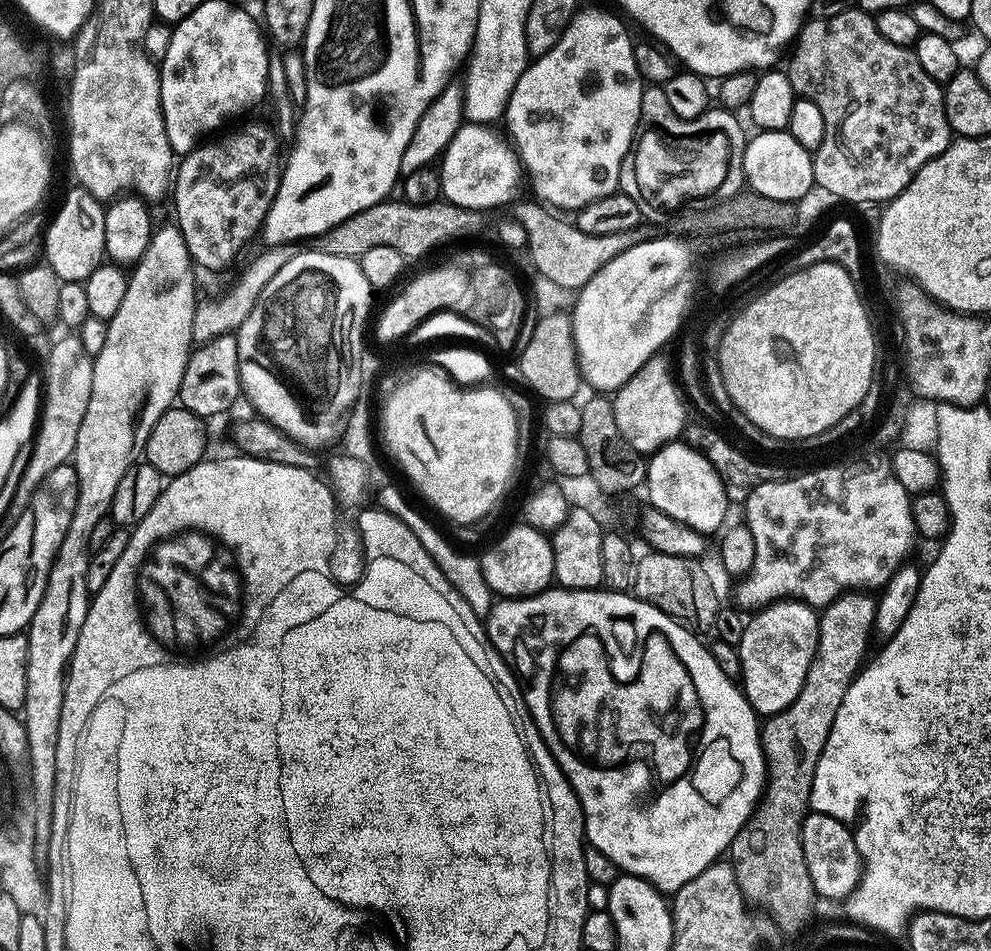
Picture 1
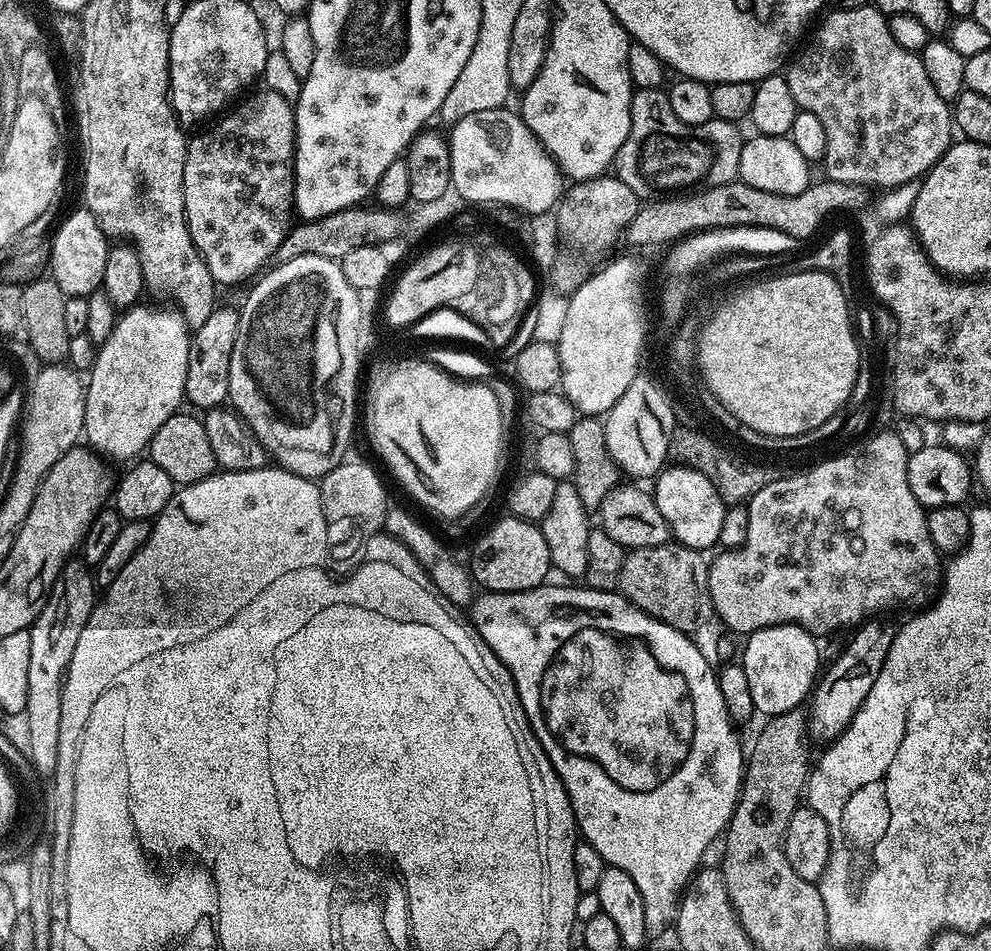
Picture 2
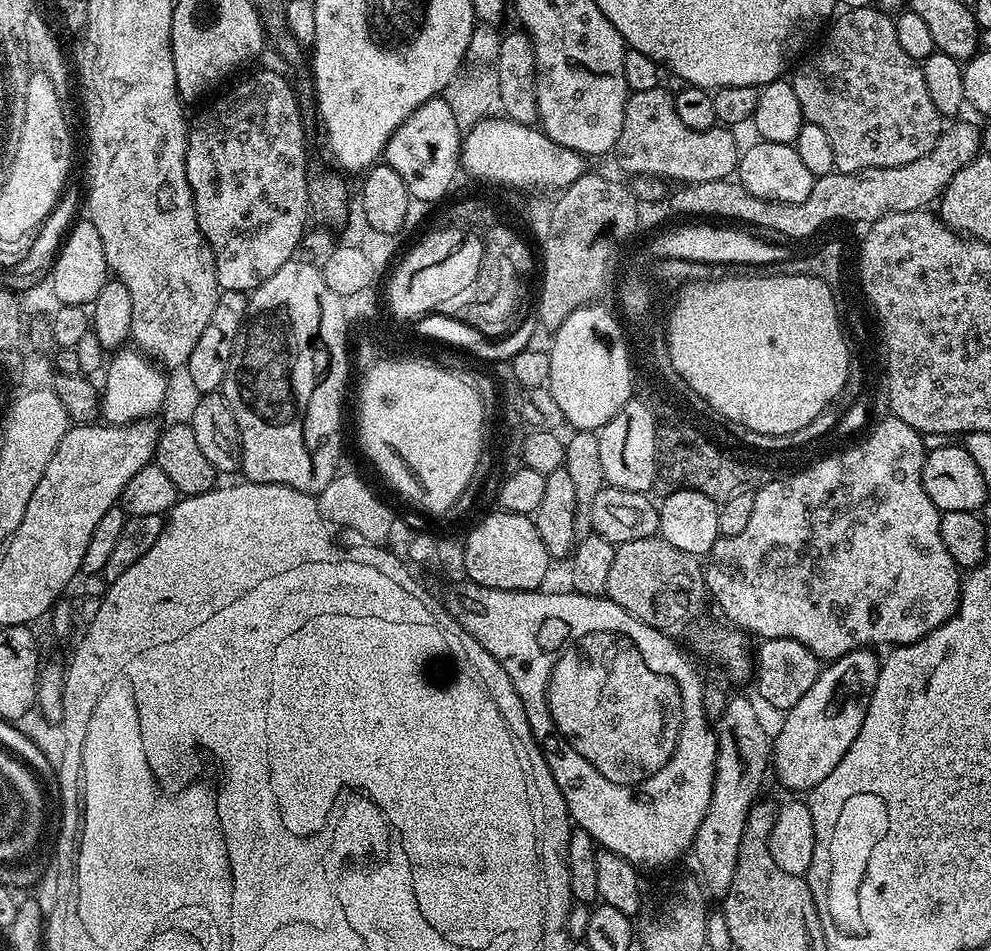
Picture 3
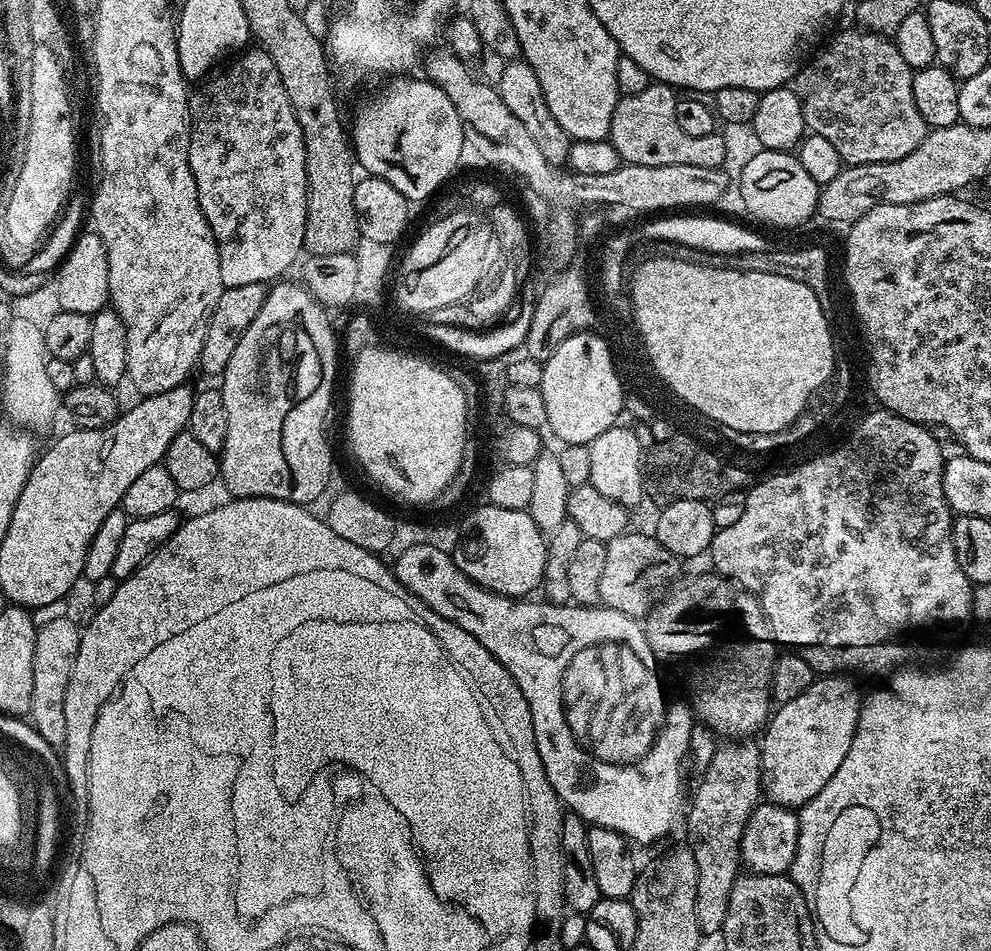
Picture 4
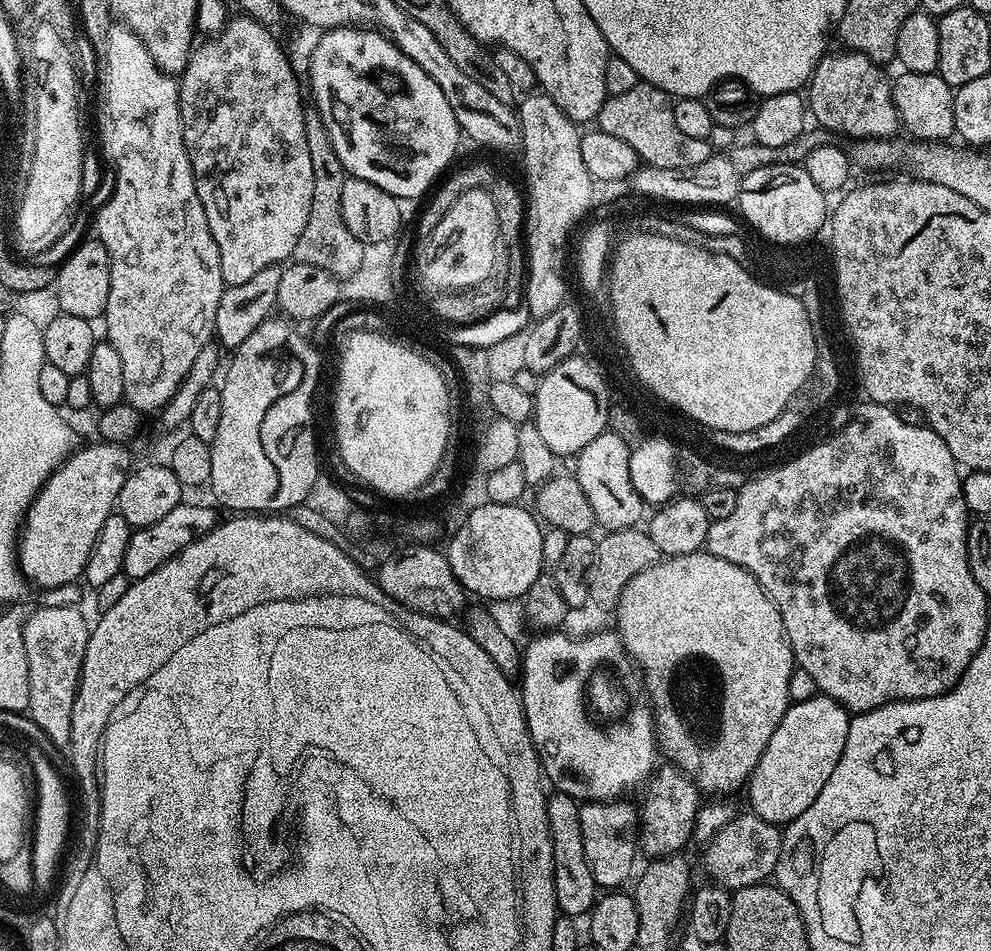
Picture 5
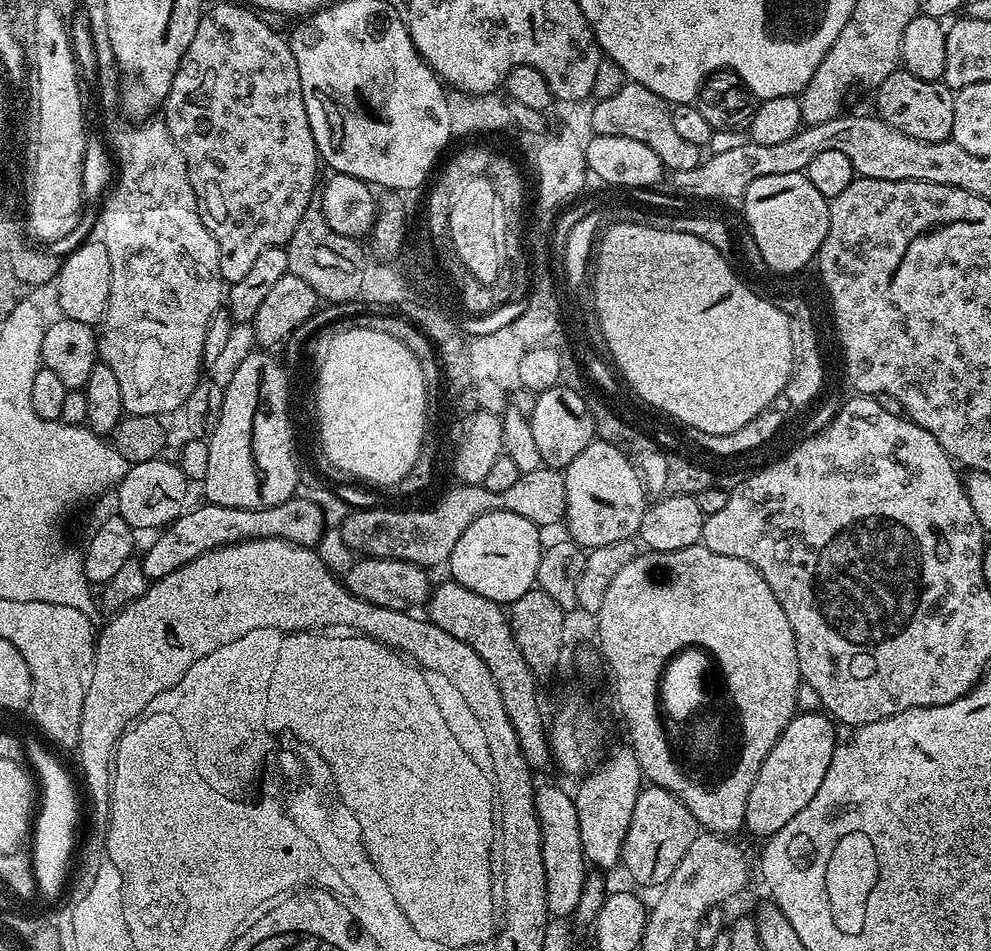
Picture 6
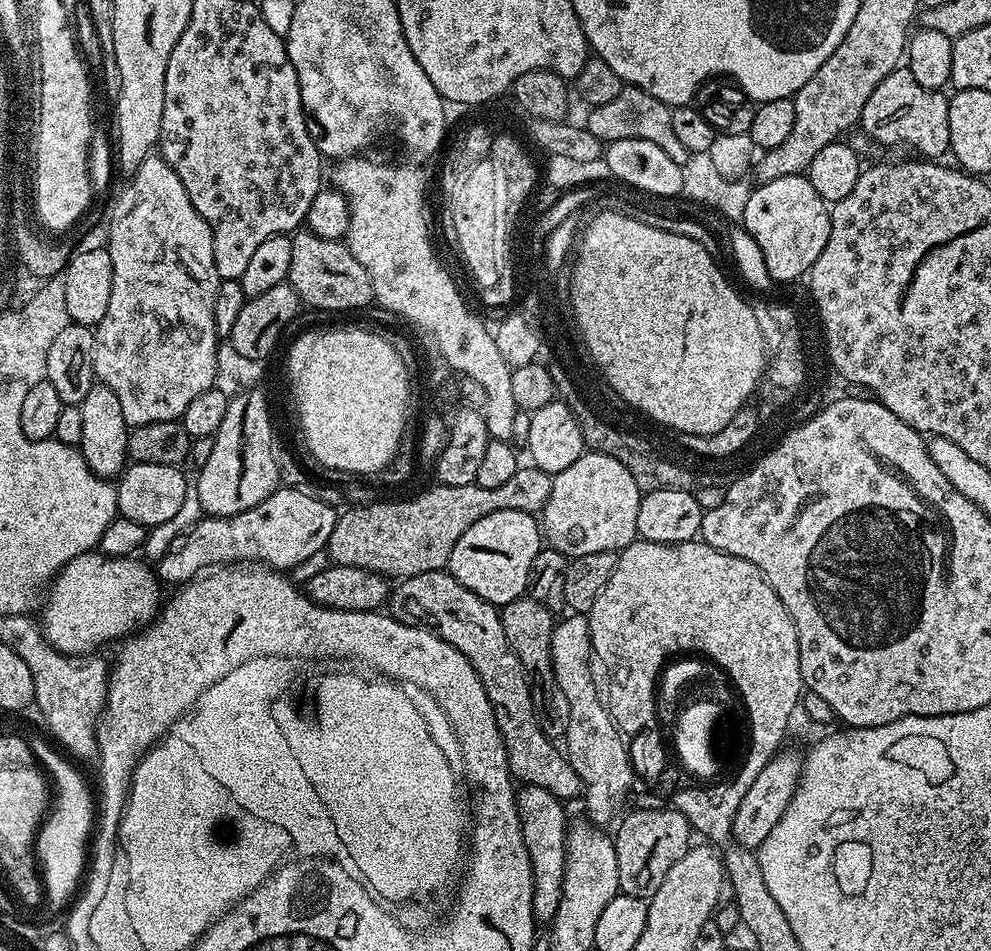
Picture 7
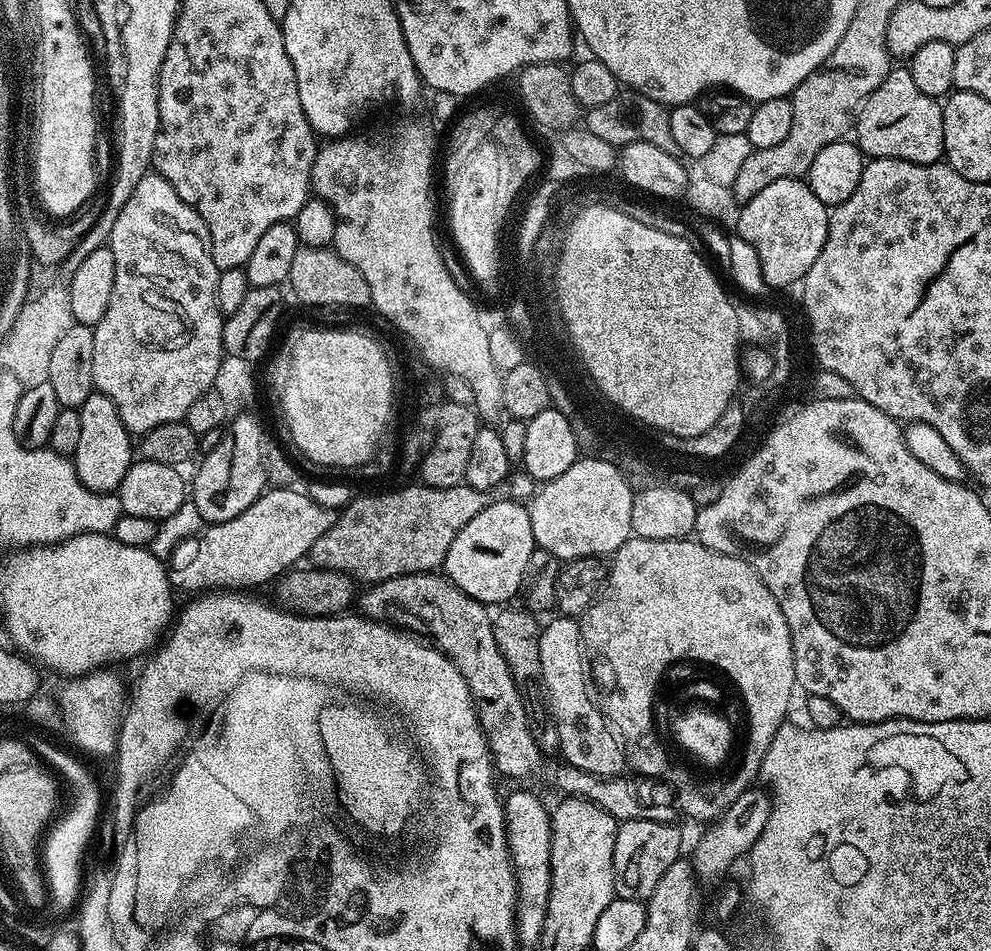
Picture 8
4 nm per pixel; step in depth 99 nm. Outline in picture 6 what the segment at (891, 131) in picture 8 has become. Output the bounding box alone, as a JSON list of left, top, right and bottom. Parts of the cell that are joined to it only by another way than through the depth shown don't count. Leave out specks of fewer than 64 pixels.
[875,70,954,142]

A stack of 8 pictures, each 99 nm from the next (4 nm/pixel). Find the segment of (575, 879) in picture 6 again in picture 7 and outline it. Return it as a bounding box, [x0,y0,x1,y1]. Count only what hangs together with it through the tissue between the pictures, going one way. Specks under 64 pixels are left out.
[516,785,570,922]

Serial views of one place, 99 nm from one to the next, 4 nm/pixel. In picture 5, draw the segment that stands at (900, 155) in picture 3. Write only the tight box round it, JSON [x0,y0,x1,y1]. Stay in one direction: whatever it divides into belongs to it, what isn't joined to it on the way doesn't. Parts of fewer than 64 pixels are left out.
[806,50,901,142]

